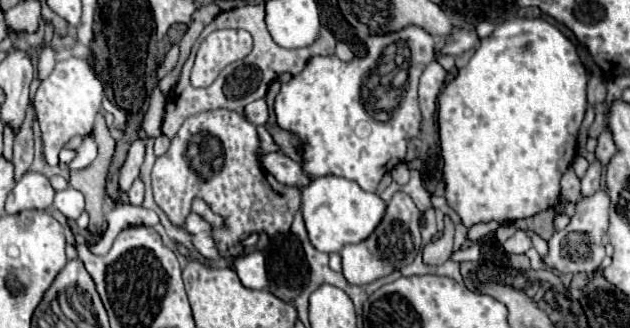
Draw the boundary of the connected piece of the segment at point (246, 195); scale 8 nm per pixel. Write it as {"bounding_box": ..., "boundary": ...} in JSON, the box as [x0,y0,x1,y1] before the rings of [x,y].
{"bounding_box":[151,109,301,259],"boundary":[[[219,109],[193,115],[171,139],[169,151],[155,161],[151,173],[155,203],[175,227],[185,231],[193,199],[203,199],[213,213],[223,217],[223,227],[213,227],[213,241],[225,259],[241,255],[245,249],[241,241],[253,233],[265,233],[267,237],[289,233],[291,221],[301,205],[301,193],[297,187],[283,185],[259,169],[259,151],[255,127],[241,113]]]}

